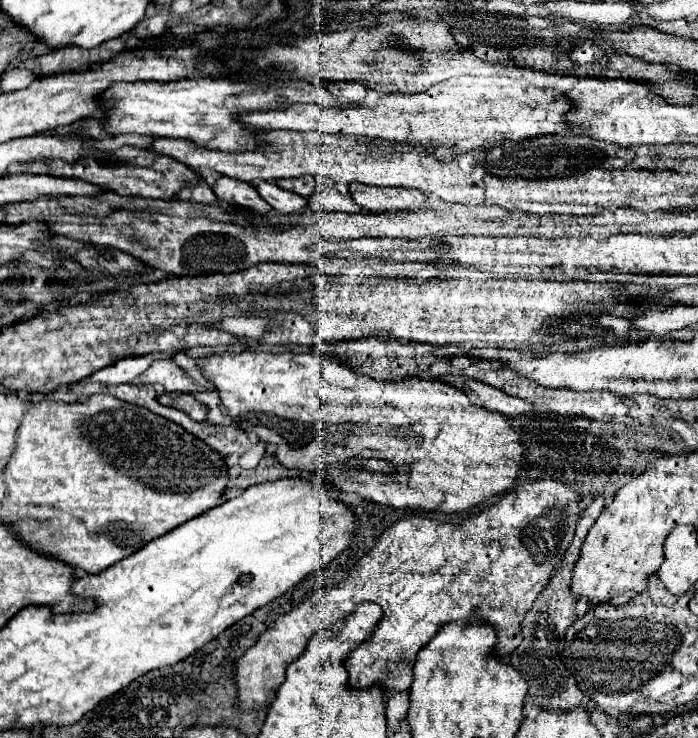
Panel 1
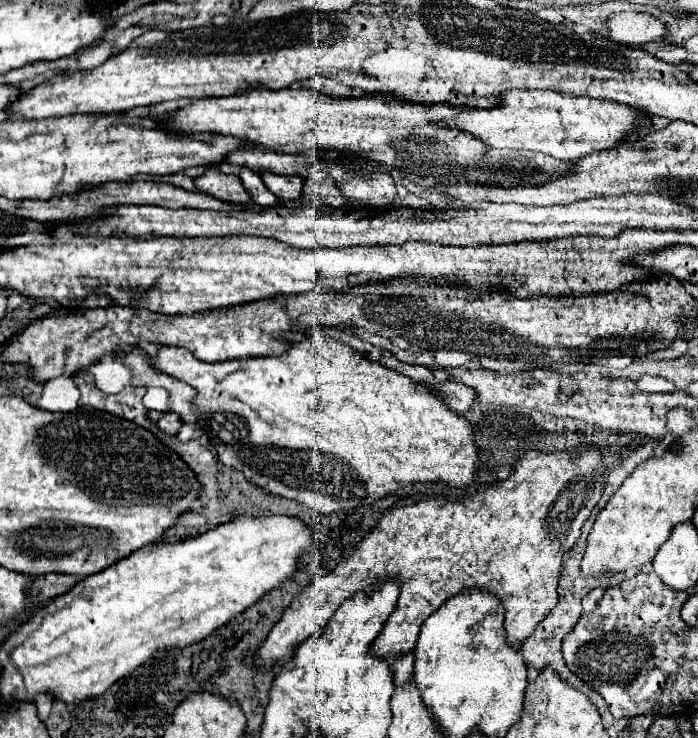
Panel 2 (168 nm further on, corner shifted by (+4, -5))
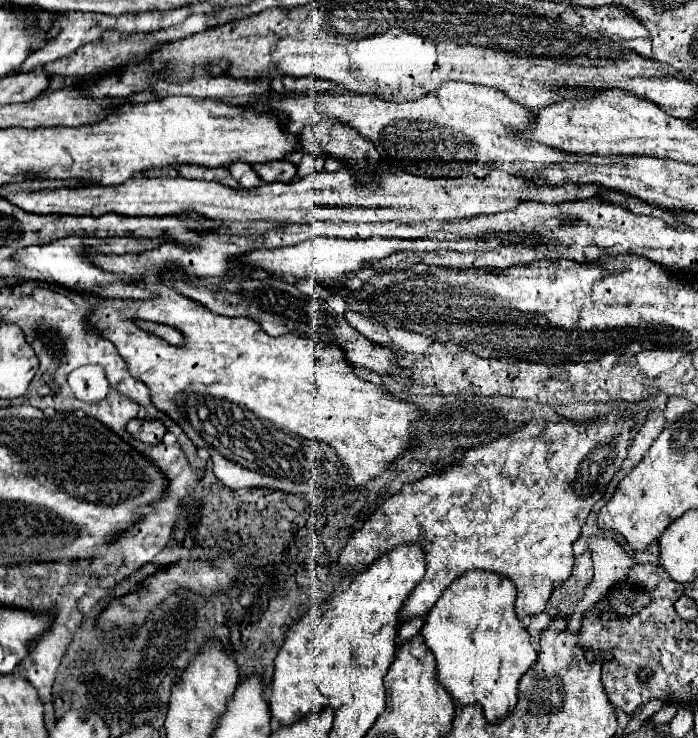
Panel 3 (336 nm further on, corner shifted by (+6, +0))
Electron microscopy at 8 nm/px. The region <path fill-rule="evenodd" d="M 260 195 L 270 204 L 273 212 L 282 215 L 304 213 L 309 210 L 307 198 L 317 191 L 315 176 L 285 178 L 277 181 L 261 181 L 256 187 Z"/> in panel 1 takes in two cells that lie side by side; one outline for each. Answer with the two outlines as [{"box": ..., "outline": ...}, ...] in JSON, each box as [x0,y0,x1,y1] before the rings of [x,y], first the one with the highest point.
[{"box":[274,175,317,198],"outline":[[[305,175],[301,178],[285,178],[274,181],[275,185],[283,190],[303,196],[303,198],[311,198],[317,191],[317,180],[315,176]]]},{"box":[256,181,309,215],"outline":[[[261,181],[256,188],[263,199],[273,208],[274,213],[288,215],[309,210],[309,202],[306,198],[277,187],[274,181]]]}]

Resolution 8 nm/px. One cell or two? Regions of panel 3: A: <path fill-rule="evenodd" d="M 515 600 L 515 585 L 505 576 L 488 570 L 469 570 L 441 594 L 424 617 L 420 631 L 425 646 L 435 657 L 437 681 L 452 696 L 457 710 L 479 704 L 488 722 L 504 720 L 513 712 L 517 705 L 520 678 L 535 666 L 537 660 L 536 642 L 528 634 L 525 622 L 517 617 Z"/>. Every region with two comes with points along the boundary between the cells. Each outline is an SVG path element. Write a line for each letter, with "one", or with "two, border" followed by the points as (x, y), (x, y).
A: one

